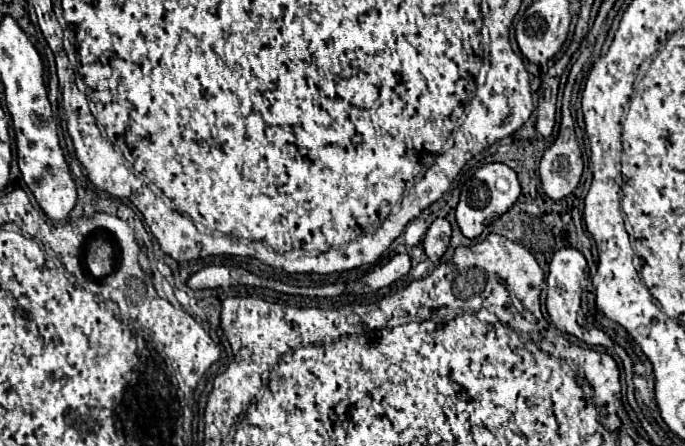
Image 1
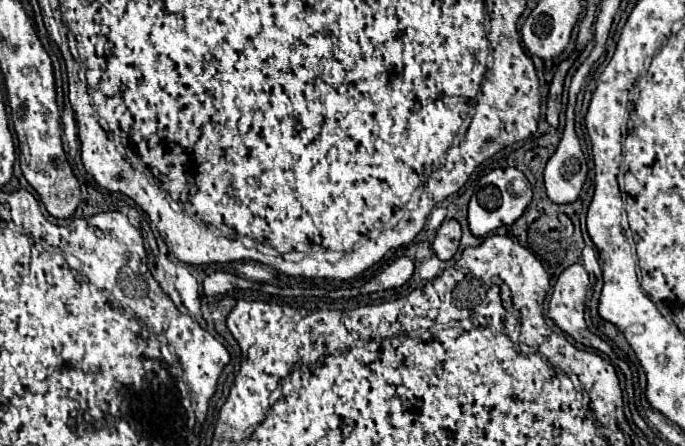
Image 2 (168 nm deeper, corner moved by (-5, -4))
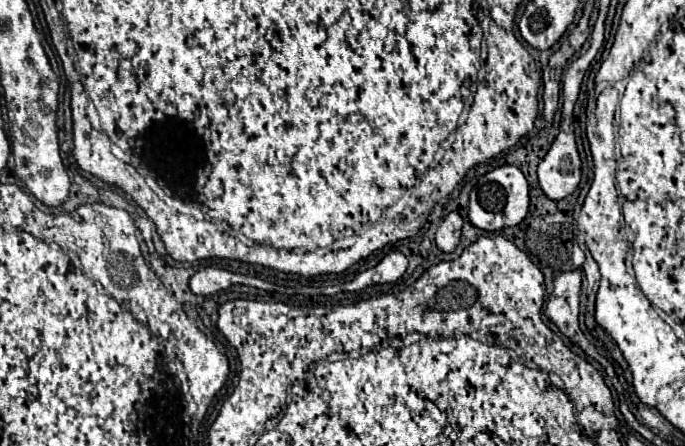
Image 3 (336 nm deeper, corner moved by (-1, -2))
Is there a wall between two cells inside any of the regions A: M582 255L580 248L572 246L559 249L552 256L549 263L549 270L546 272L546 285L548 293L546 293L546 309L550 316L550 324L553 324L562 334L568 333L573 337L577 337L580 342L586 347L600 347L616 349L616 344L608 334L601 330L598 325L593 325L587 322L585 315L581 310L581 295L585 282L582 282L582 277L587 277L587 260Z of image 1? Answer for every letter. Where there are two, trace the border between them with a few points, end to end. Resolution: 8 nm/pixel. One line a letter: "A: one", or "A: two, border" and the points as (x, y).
A: one

